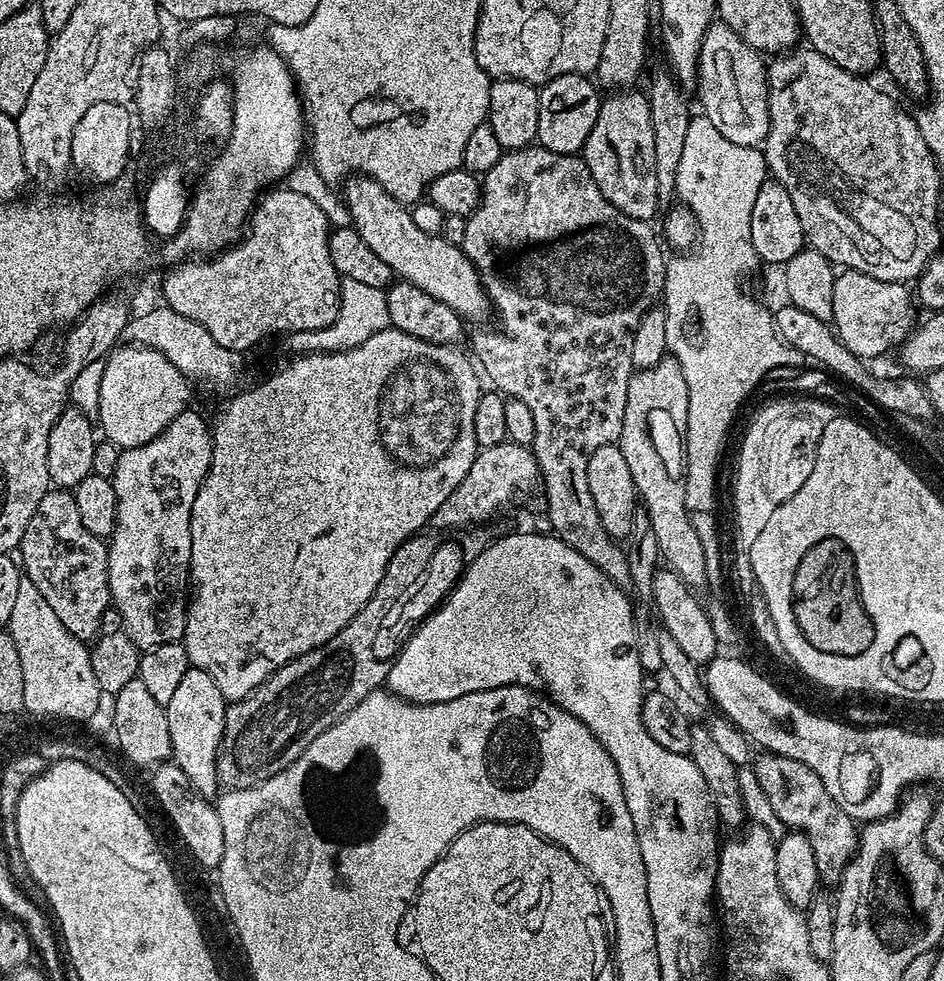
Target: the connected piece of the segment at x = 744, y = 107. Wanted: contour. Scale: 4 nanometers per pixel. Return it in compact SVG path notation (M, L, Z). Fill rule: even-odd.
M715 21L703 36L696 90L700 92L701 113L713 123L722 138L738 146L752 148L765 143L770 126L765 59L748 42L743 42L724 21Z

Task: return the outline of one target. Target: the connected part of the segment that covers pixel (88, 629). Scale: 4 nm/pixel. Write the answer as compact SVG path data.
M49 490L42 502L38 502L38 510L34 510L30 526L26 526L18 556L22 561L23 575L38 586L42 598L46 598L54 614L58 614L62 626L78 639L91 641L101 631L100 619L110 612L112 604L108 545L82 526L78 502L71 491Z

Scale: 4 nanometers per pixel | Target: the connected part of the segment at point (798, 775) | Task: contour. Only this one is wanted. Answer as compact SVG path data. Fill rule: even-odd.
M765 751L760 757L755 757L751 768L783 827L793 832L801 832L808 839L810 850L814 850L814 862L818 866L821 881L825 885L839 885L841 874L856 852L857 821L834 802L818 774L802 762Z

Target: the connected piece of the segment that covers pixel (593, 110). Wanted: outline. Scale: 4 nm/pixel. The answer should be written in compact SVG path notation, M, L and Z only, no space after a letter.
M562 74L539 89L540 105L536 131L539 147L567 156L583 149L586 138L590 138L590 130L594 130L594 122L598 122L602 99L601 89L588 80L591 79L584 74Z

